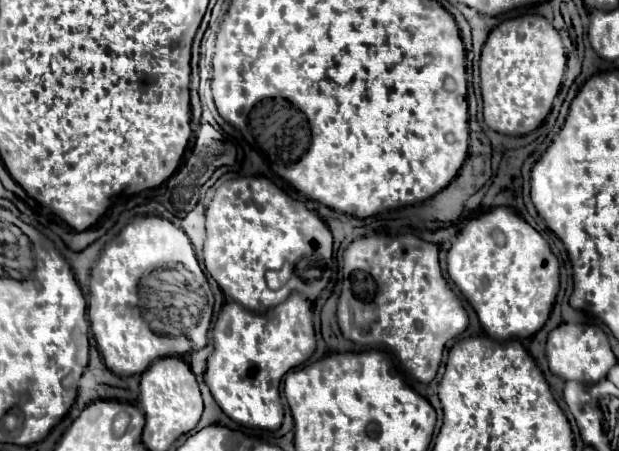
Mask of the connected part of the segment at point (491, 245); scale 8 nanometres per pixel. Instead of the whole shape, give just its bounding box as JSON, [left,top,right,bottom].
[447,208,559,340]

